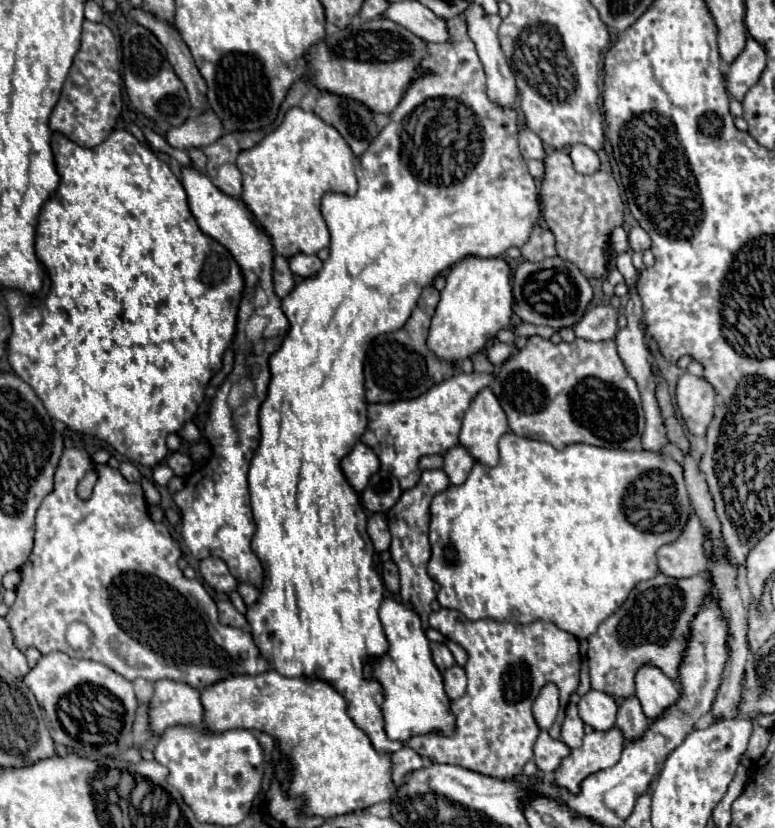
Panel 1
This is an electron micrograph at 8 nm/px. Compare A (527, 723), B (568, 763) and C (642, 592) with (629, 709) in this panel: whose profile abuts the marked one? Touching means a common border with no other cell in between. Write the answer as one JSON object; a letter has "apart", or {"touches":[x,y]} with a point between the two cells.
{"A":"apart","B":{"touches":[620,732]},"C":{"touches":[626,697]}}

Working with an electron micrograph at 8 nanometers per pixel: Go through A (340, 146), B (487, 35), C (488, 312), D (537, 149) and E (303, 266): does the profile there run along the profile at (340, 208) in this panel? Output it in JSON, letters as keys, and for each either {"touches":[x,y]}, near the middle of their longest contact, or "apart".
{"A":{"touches":[340,192]},"B":{"touches":[483,65]},"C":{"touches":[474,255]},"D":{"touches":[518,146]},"E":{"touches":[314,275]}}

